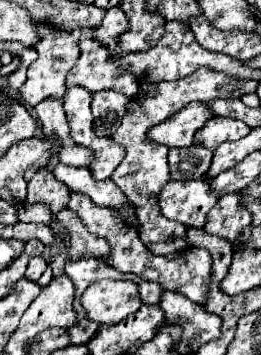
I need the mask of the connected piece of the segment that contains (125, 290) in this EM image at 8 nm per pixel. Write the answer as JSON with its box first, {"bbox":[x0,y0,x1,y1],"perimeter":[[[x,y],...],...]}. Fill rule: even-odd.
{"bbox":[81,280,139,324],"perimeter":[[[101,280],[81,294],[81,306],[97,324],[117,324],[139,310],[139,286],[123,280]]]}

